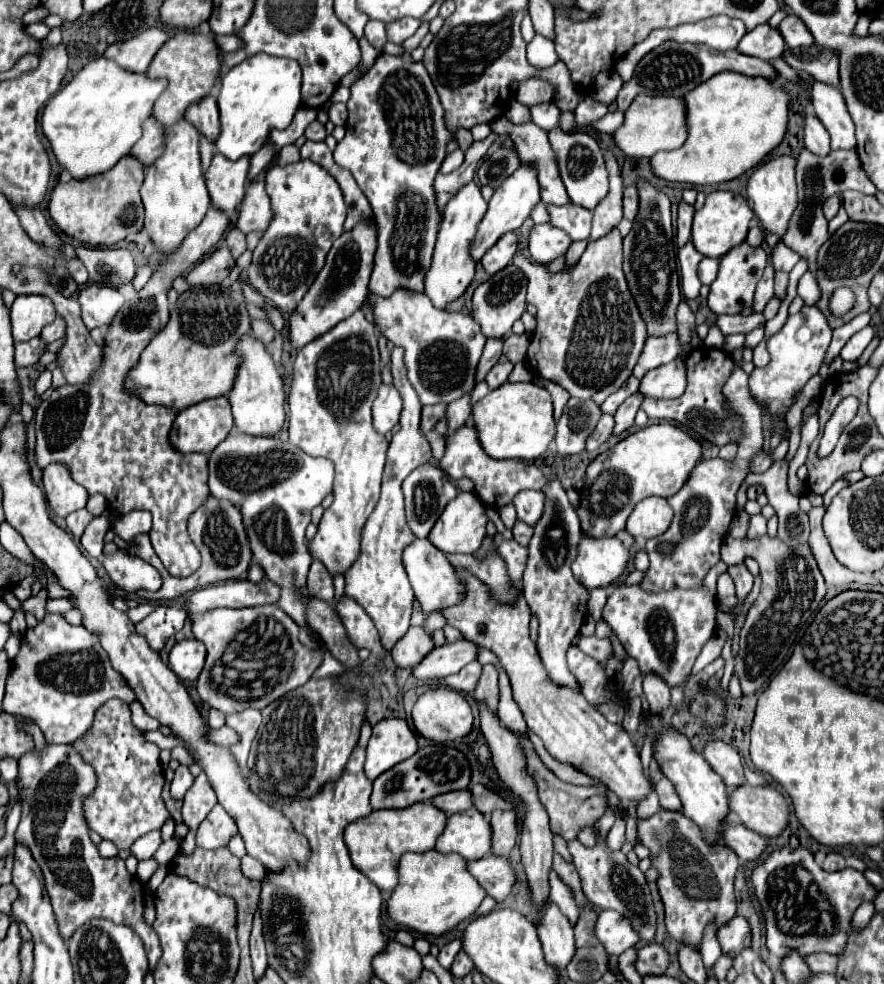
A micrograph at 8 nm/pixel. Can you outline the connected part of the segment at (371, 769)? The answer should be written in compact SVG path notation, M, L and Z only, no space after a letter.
M385 718L377 722L367 744L365 776L375 780L385 770L411 758L417 748L417 738L405 720Z

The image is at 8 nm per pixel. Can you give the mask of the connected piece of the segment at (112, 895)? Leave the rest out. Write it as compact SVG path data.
M47 742L43 750L33 748L25 752L17 764L17 788L23 812L15 838L17 842L25 842L25 846L29 846L45 876L45 886L51 896L61 936L69 940L77 926L95 916L125 922L141 936L149 966L153 968L161 956L161 948L157 946L155 930L143 922L143 886L127 872L125 860L119 856L99 856L97 846L89 840L89 828L81 816L81 798L91 794L95 786L93 768L81 762L81 756L73 750L73 746L53 742Z

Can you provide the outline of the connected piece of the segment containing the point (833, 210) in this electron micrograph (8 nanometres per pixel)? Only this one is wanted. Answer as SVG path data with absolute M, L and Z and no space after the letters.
M831 196L831 198L827 198L827 200L825 200L825 204L823 204L825 218L827 218L827 220L831 220L831 218L837 214L839 206L841 206L841 200L839 200L839 196Z

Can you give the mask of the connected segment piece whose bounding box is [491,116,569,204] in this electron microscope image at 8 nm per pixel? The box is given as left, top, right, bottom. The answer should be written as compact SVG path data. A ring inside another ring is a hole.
M501 116L501 118L495 118L491 122L491 130L499 136L503 134L509 134L517 146L517 152L519 152L519 158L523 164L529 164L531 168L535 168L537 172L537 180L539 180L539 186L541 186L541 200L545 204L565 204L569 200L567 196L567 190L563 186L563 180L559 176L559 168L557 168L557 158L555 158L555 152L549 144L549 138L547 138L547 132L541 130L539 126L533 126L531 122L527 124L513 124L507 116Z

